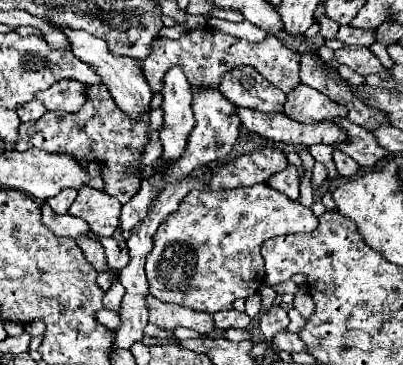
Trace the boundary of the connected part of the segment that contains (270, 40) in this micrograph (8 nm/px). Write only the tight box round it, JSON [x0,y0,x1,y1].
[140,29,300,93]

